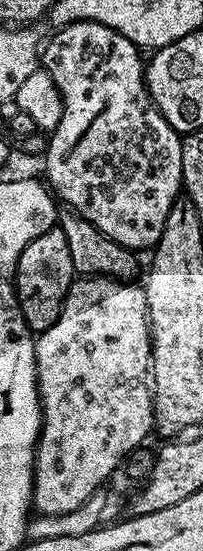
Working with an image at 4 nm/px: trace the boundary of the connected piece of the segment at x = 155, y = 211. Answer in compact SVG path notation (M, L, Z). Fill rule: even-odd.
M96 21L64 24L41 49L42 68L51 74L63 94L63 114L46 142L46 184L59 201L67 204L68 210L93 223L113 243L132 251L150 250L159 244L165 219L183 184L183 137L170 126L151 98L144 81L145 61L139 56L139 46L131 42L126 32ZM87 113L95 113L88 125Z

